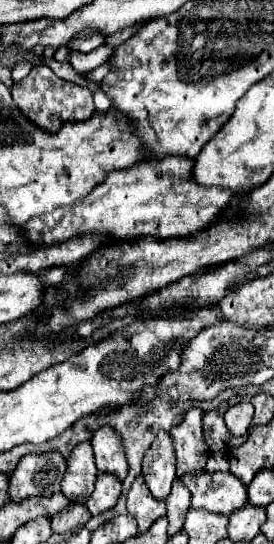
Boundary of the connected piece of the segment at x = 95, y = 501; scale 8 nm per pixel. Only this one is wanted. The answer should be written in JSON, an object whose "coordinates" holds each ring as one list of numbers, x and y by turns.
{"coordinates":[[99,474,95,482,95,490,87,500,87,508,91,516,99,516,105,510,115,508,121,496,121,480,111,474]]}

